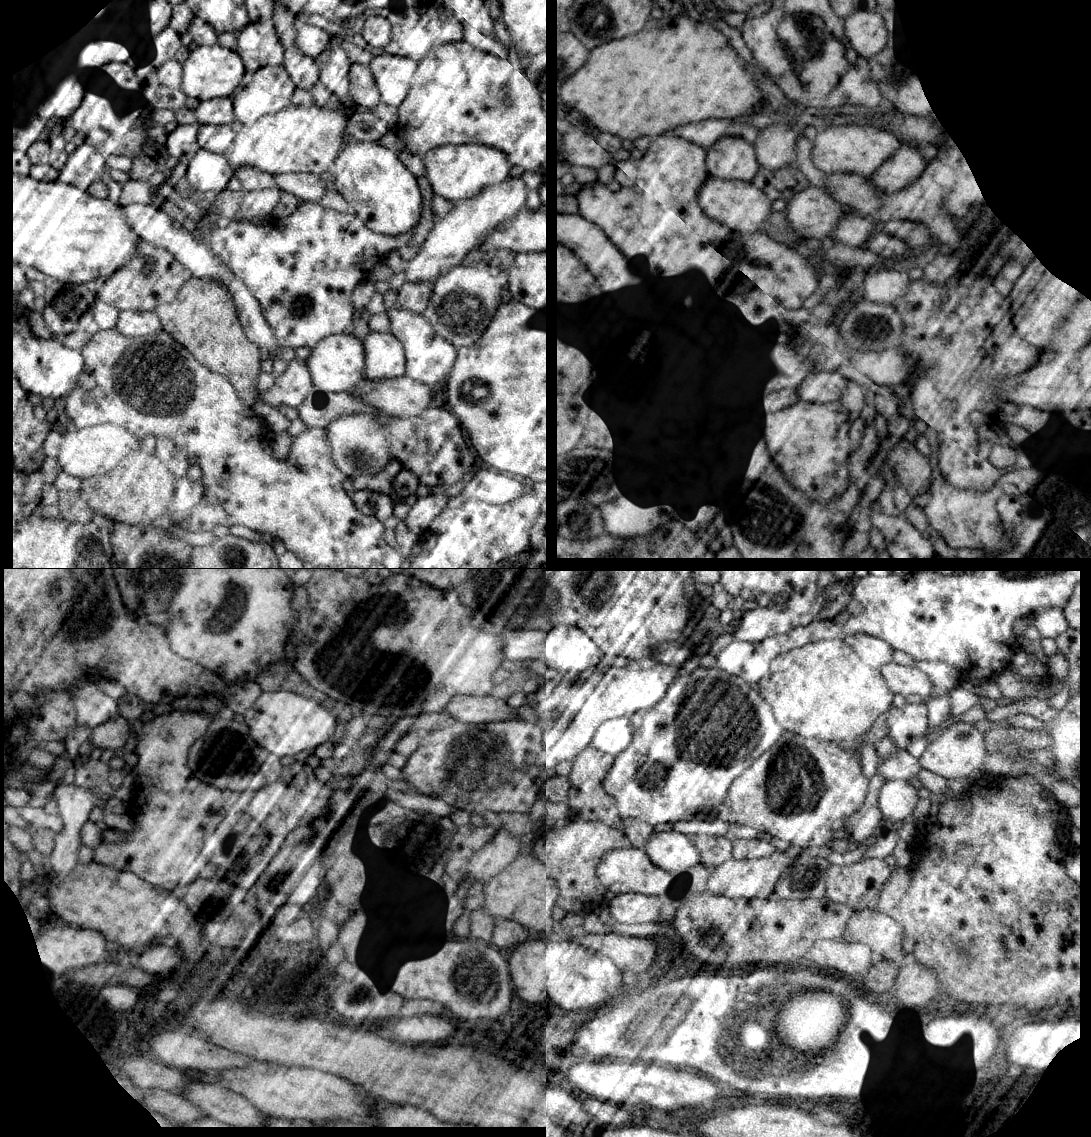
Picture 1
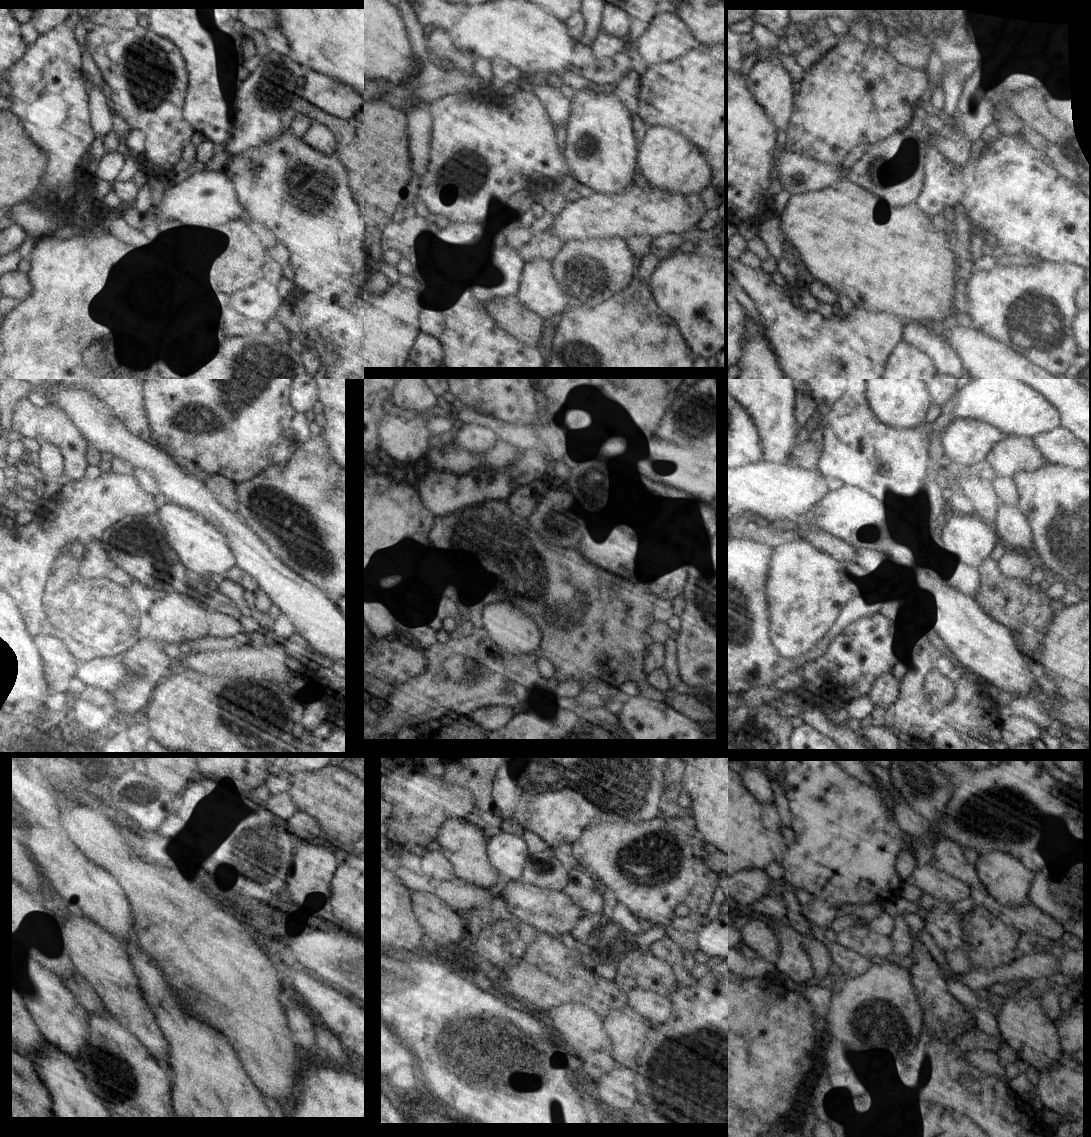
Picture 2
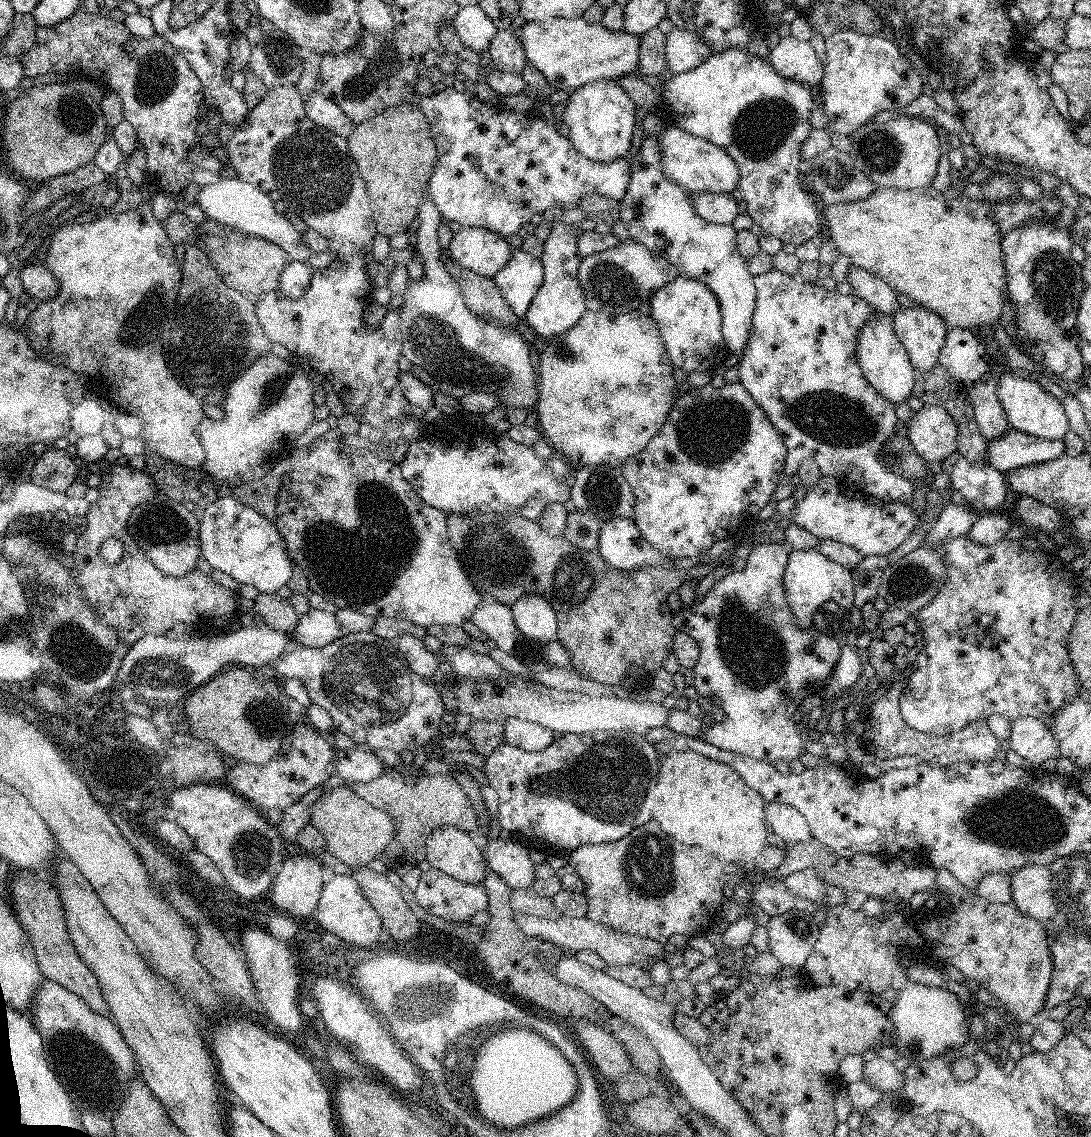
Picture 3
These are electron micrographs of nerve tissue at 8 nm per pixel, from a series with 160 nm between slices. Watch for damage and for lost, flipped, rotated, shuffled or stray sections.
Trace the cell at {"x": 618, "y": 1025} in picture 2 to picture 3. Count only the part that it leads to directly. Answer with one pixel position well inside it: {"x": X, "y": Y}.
{"x": 645, "y": 1056}

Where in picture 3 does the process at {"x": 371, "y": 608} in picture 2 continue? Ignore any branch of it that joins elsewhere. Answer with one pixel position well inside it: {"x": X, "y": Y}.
{"x": 422, "y": 661}

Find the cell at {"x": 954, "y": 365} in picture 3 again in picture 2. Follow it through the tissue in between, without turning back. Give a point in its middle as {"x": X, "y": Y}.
{"x": 941, "y": 379}

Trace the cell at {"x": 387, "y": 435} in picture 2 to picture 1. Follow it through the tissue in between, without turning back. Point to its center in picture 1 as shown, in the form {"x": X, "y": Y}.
{"x": 420, "y": 516}

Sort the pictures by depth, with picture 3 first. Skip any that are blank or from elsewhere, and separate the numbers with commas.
3, 1, 2

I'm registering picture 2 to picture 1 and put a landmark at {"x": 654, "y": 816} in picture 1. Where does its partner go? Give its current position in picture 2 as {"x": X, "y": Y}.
{"x": 523, "y": 809}

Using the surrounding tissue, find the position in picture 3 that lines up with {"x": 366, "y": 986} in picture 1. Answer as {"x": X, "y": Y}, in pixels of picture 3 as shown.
{"x": 152, "y": 808}

